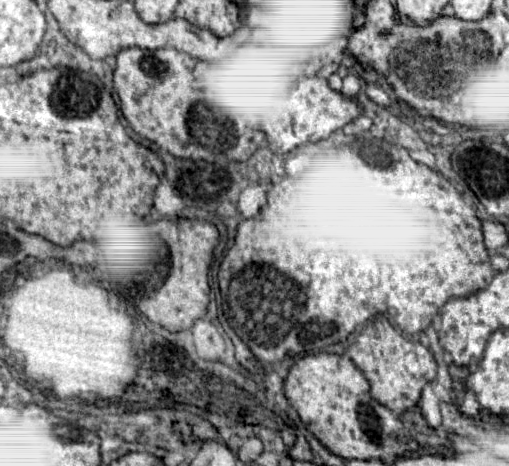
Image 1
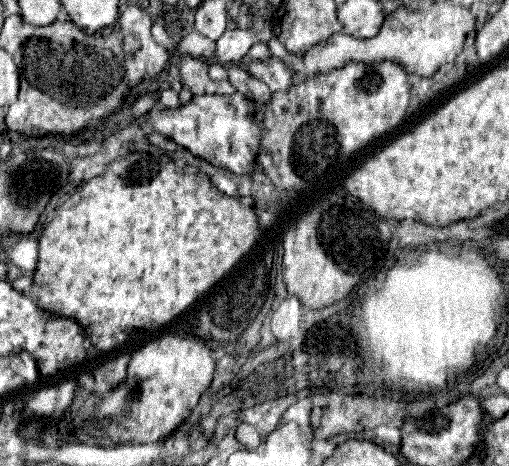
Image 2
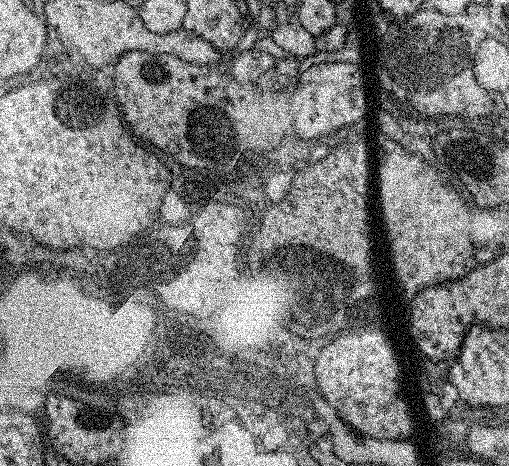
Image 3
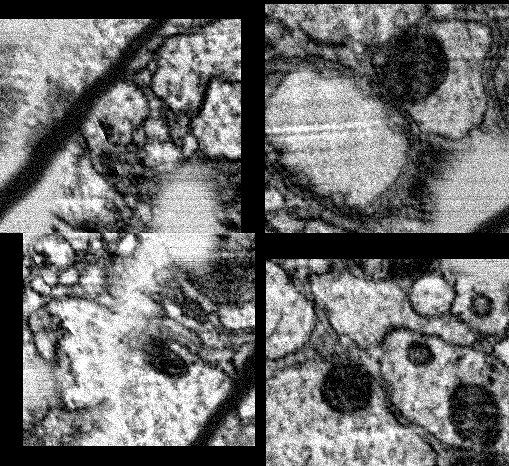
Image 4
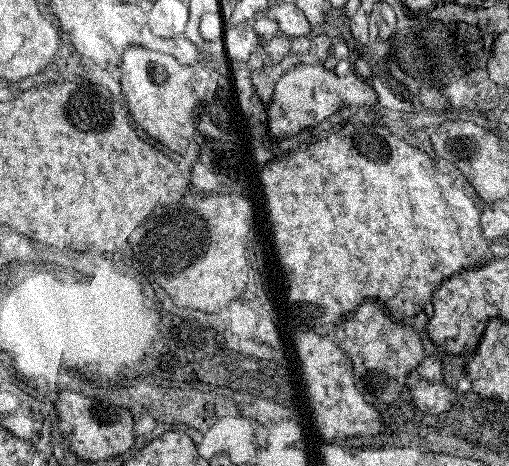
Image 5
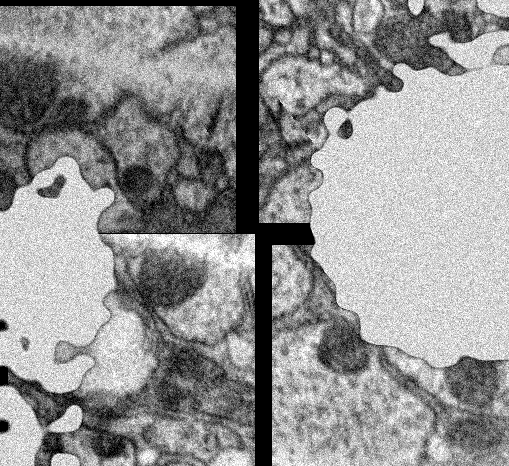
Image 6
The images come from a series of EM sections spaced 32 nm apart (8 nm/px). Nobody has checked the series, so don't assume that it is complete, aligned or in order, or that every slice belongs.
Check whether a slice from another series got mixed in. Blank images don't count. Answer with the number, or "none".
none

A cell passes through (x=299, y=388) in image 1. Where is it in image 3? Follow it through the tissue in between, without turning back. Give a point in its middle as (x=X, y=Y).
(x=366, y=374)

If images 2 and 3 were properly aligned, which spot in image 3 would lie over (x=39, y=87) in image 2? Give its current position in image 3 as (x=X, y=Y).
(x=453, y=73)

